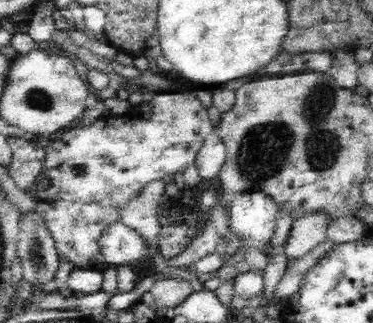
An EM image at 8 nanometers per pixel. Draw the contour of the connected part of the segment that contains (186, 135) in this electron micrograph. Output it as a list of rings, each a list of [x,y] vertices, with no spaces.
[[[165,92],[151,105],[150,119],[143,119],[141,116],[125,118],[125,114],[117,115],[117,118],[113,118],[111,114],[109,118],[107,113],[95,124],[69,130],[61,134],[61,138],[51,146],[47,146],[47,162],[44,162],[44,166],[47,168],[49,186],[46,191],[34,191],[36,186],[33,183],[27,194],[35,201],[34,211],[40,212],[46,222],[44,225],[54,238],[58,260],[73,262],[75,269],[96,269],[102,273],[103,264],[94,262],[97,260],[98,249],[101,248],[101,230],[109,224],[117,223],[119,210],[123,210],[133,198],[140,195],[149,182],[161,180],[167,174],[181,174],[194,164],[199,148],[203,146],[207,136],[215,132],[207,107],[193,95]]]

